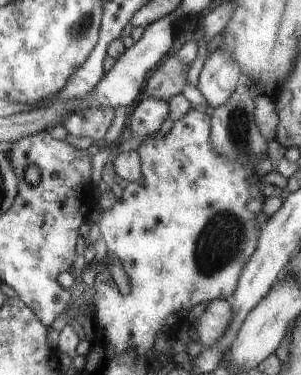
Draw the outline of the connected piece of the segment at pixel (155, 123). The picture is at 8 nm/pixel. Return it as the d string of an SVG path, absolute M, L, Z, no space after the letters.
M145 96L131 117L129 124L133 135L147 137L155 134L169 116L169 103L167 100L152 96Z

